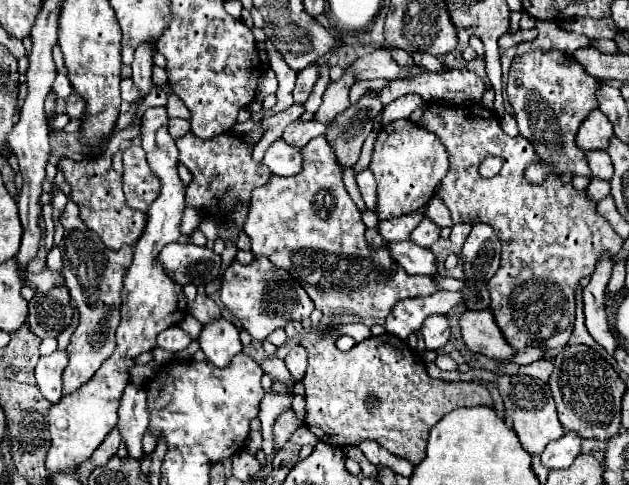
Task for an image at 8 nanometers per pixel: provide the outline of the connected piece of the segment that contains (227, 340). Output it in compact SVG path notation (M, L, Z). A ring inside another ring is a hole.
M218 318L204 324L202 332L198 334L198 344L204 350L206 360L210 360L218 368L226 368L230 360L238 352L242 352L238 328L226 318Z

